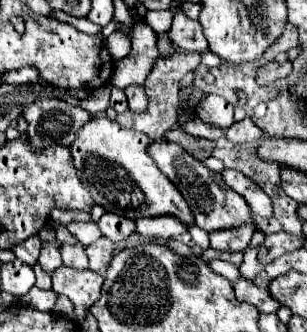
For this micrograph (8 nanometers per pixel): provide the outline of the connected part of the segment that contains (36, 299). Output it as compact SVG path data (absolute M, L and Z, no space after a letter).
M33 287L21 301L31 307L31 309L39 309L39 311L51 311L55 305L57 293L55 291L43 291L39 287Z

